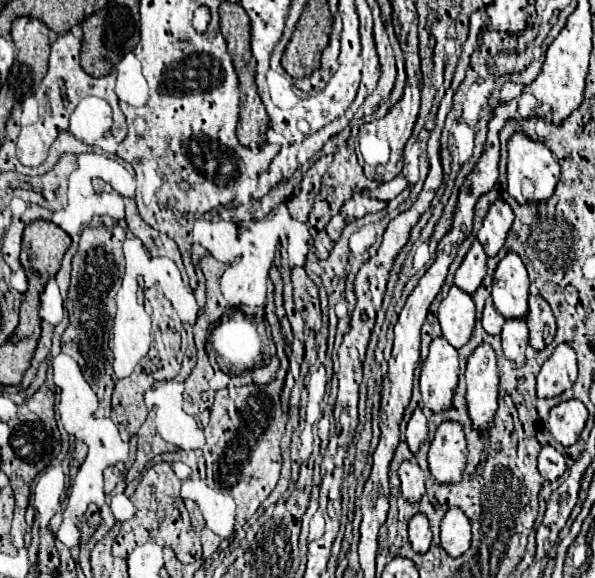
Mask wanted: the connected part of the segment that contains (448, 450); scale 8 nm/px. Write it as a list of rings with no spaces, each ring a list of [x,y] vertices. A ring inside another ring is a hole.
[[[444,421],[428,451],[428,467],[438,485],[452,485],[462,479],[466,467],[466,439],[460,423]]]

